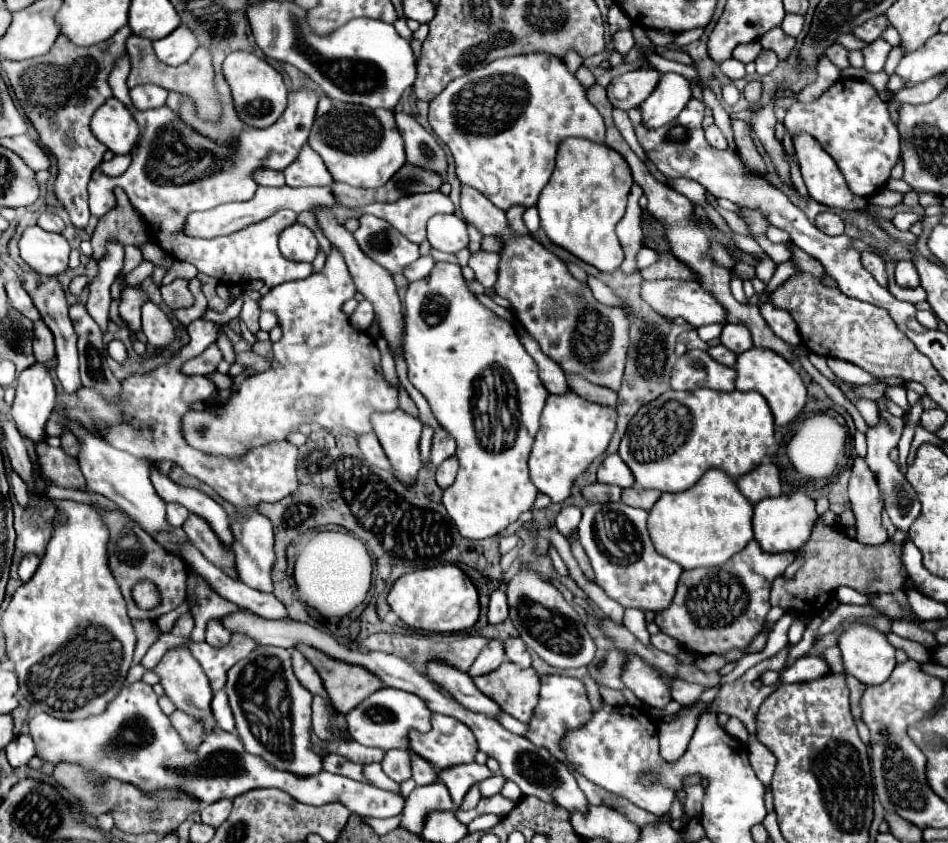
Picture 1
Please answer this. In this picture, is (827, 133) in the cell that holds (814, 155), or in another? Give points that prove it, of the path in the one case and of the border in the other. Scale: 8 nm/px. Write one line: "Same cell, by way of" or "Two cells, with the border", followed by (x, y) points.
Two cells, with the border (792, 136), (795, 136), (798, 132), (812, 135), (833, 158), (836, 166), (843, 174), (844, 182), (848, 183), (850, 192), (853, 195), (868, 200)

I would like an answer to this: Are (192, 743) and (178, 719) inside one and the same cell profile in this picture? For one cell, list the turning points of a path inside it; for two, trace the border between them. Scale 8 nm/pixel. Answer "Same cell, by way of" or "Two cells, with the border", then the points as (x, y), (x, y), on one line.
Same cell, by way of (184, 731)

